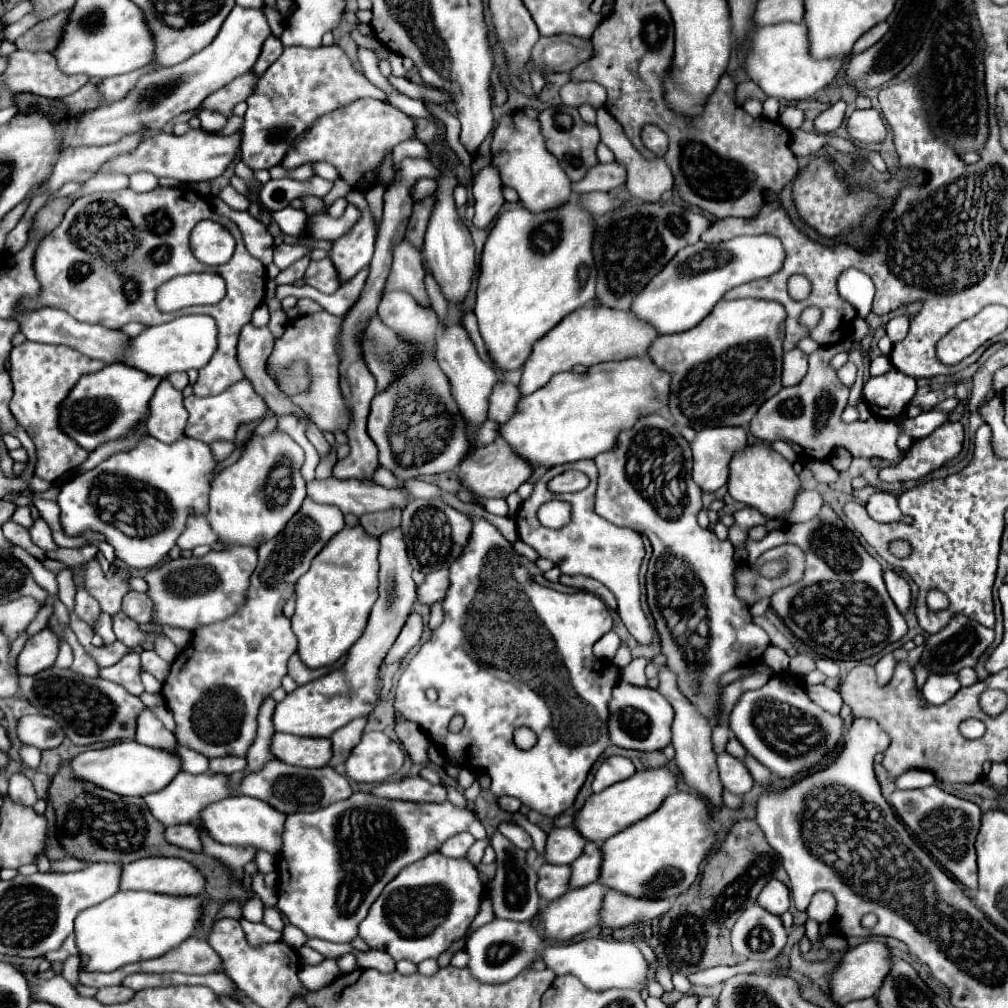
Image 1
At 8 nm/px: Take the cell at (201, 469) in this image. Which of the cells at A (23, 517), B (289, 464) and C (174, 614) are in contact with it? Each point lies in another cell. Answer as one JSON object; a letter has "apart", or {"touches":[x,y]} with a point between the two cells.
{"A":"apart","B":{"touches":[208,494]},"C":{"touches":[158,565]}}

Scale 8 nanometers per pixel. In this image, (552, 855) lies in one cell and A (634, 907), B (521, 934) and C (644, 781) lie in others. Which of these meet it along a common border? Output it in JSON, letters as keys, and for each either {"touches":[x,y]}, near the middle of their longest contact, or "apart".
{"A":"apart","B":"apart","C":{"touches":[580,833]}}

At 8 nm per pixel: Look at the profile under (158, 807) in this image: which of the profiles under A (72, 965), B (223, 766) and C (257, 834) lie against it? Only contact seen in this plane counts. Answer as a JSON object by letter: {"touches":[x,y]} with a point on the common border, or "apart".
{"A":"apart","B":{"touches":[219,772]},"C":{"touches":[210,803]}}

